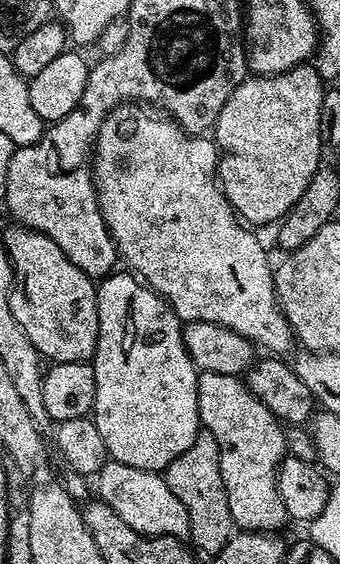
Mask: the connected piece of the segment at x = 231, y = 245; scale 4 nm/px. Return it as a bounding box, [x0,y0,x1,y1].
[93,104,296,356]

